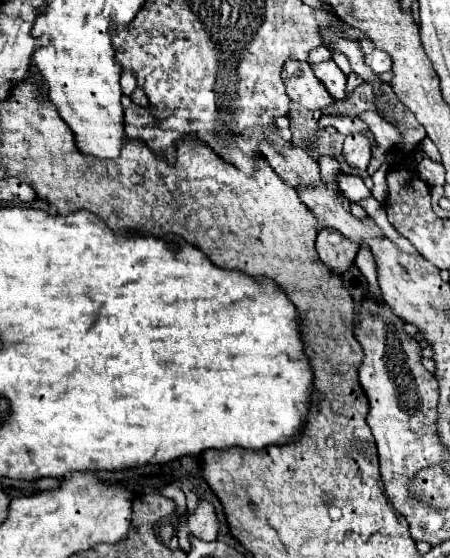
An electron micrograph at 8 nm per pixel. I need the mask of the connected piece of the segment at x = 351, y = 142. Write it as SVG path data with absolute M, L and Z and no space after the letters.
M362 134L346 136L344 148L342 148L342 158L354 172L364 172L368 168L370 158L372 158L368 138Z

